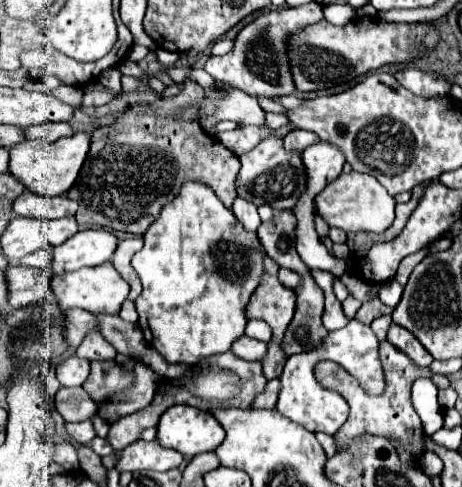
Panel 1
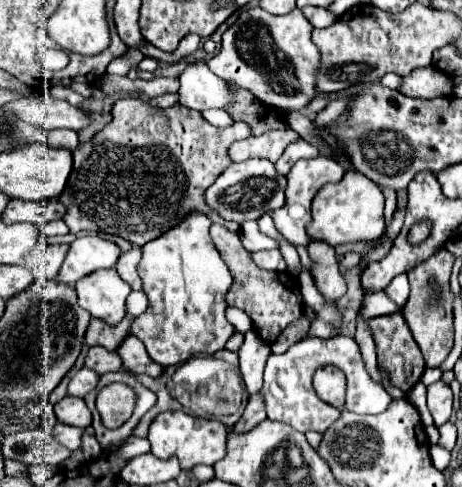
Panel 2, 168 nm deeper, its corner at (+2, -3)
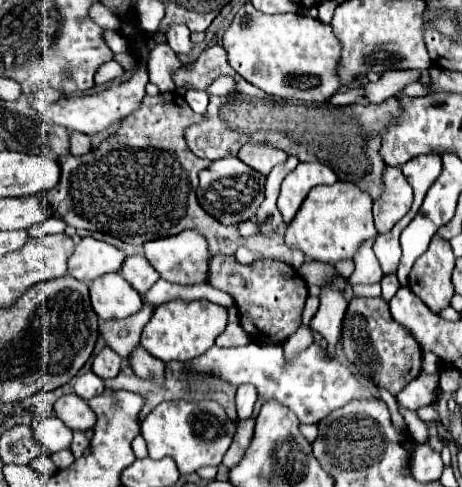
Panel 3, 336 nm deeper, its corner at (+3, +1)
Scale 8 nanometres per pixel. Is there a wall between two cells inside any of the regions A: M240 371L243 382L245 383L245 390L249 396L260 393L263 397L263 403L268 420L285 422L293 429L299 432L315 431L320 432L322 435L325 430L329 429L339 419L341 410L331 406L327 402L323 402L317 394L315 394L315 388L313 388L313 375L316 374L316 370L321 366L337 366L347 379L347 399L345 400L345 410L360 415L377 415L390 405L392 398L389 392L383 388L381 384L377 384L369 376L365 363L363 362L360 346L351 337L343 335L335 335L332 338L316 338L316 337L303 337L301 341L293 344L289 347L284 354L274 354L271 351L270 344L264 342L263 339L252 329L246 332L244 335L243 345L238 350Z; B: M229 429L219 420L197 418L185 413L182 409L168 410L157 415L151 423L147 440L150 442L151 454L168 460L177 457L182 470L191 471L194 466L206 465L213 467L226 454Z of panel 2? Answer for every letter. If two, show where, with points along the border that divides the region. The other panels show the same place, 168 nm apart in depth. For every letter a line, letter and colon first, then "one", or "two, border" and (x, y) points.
A: two, border (271, 351), (263, 363), (260, 392)
B: one

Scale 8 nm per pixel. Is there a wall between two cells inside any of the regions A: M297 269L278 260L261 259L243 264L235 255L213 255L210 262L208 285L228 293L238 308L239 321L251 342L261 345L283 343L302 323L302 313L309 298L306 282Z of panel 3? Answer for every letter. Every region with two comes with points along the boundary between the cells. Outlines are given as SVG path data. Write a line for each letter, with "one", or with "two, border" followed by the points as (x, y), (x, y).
A: one

